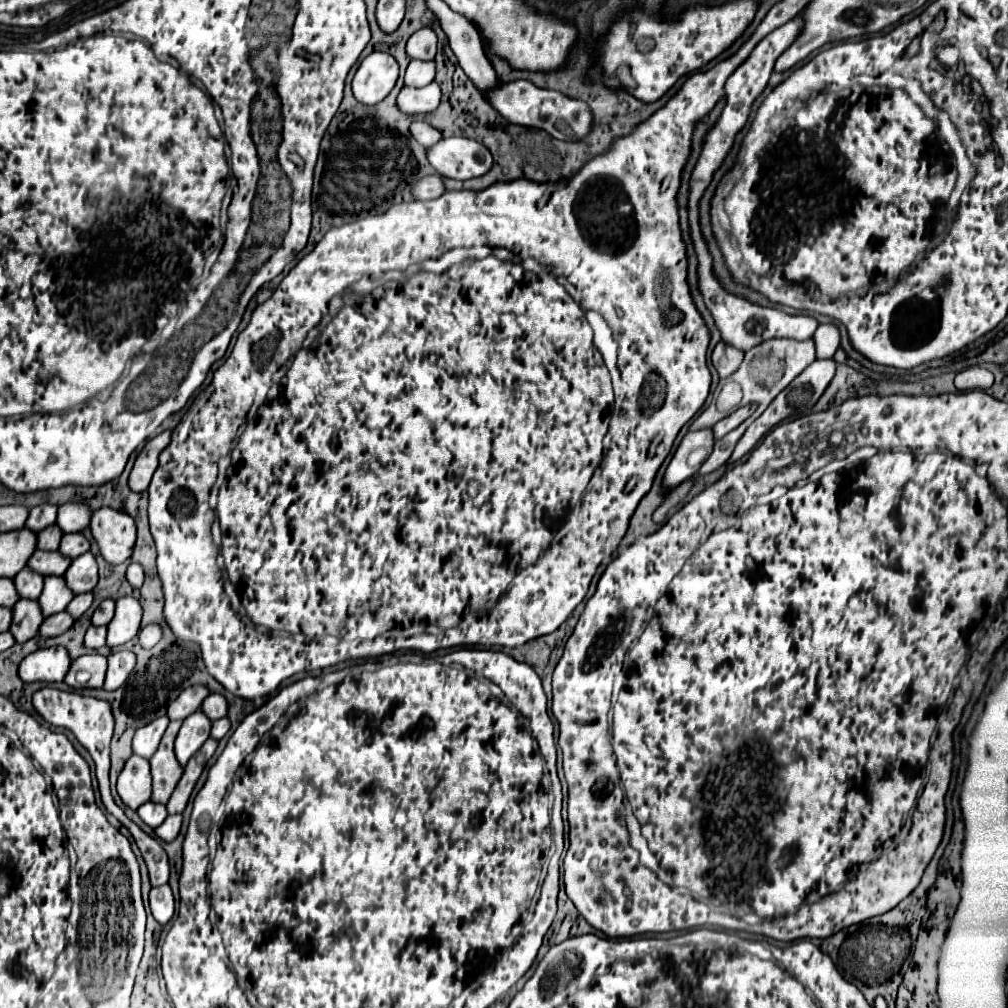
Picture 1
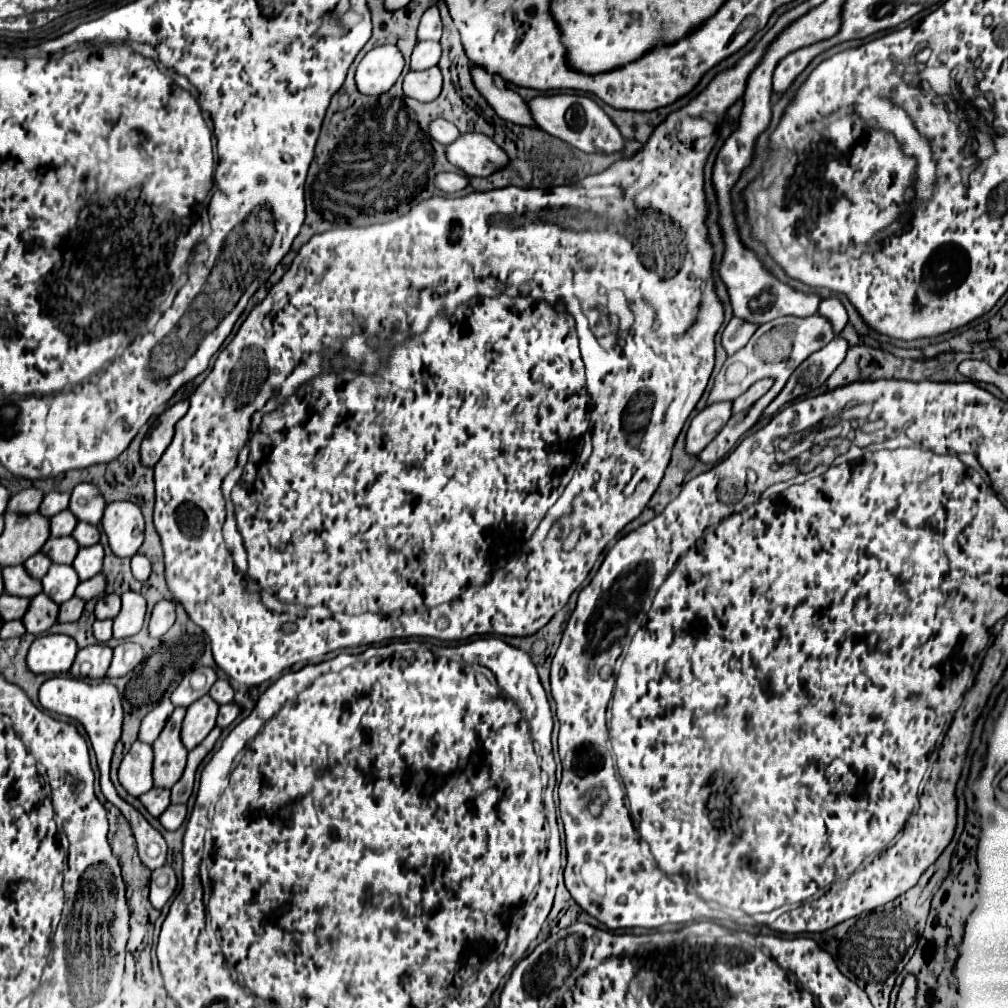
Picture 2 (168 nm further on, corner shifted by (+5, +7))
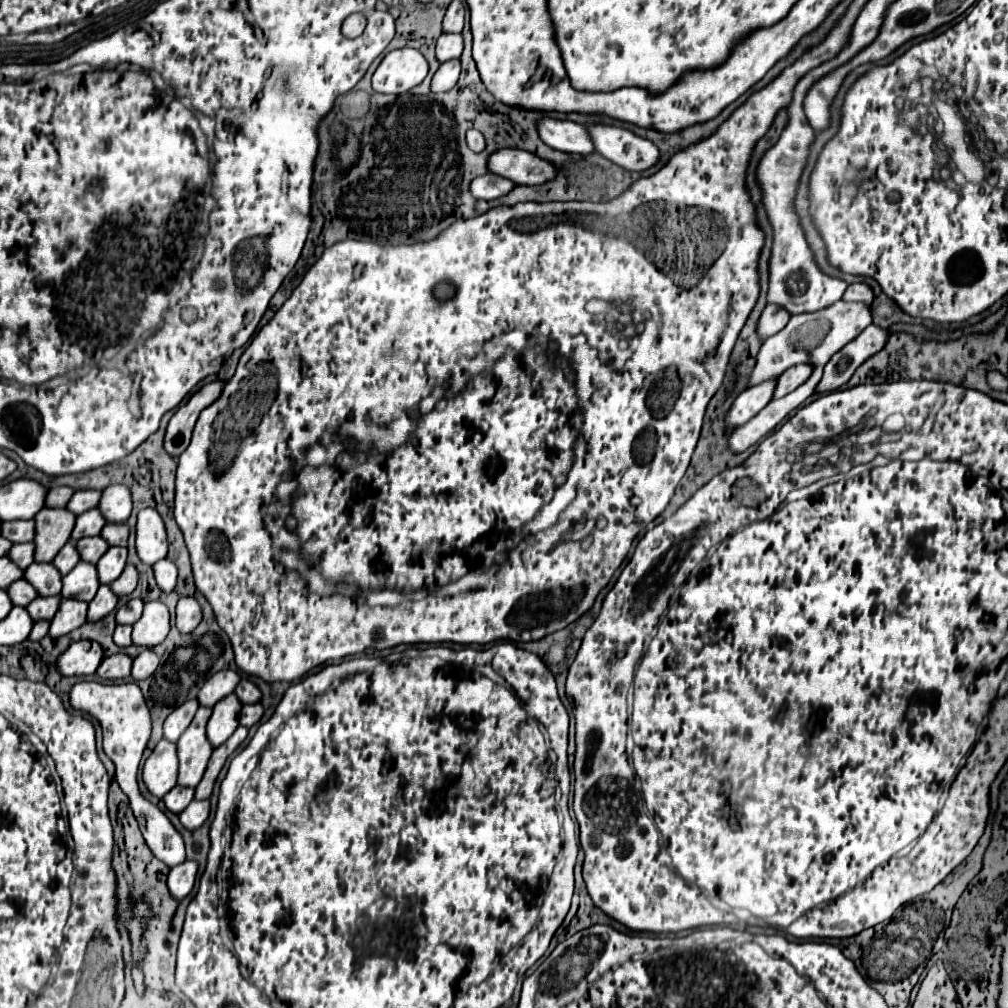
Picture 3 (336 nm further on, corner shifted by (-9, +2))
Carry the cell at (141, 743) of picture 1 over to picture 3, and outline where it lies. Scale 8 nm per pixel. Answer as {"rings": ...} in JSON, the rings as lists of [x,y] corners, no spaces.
{"rings":[[[190,699],[190,701],[186,701],[184,705],[180,705],[178,709],[174,709],[174,711],[168,715],[166,723],[164,723],[164,737],[166,737],[168,741],[174,741],[174,743],[176,743],[176,741],[180,739],[180,735],[182,735],[182,733],[188,729],[188,725],[192,723],[198,707],[200,707],[198,701],[196,701],[196,699]]]}

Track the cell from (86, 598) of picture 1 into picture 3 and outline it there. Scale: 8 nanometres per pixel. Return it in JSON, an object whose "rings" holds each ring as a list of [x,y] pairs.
{"rings":[[[126,565],[126,569],[122,571],[122,575],[114,583],[110,583],[112,591],[118,597],[128,597],[136,589],[136,585],[138,585],[138,571],[136,571],[134,565]]]}

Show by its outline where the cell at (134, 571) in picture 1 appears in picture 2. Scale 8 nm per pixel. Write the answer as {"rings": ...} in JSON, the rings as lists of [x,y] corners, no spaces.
{"rings":[[[136,554],[132,558],[132,574],[136,580],[146,580],[150,576],[150,562],[146,556],[142,554]]]}

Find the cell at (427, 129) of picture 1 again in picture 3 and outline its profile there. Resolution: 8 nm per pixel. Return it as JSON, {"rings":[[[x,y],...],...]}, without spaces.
{"rings":[[[470,129],[470,131],[466,133],[466,141],[468,141],[468,147],[470,147],[474,153],[480,153],[480,151],[486,149],[486,139],[484,139],[484,135],[482,135],[480,131],[476,131],[476,129]]]}

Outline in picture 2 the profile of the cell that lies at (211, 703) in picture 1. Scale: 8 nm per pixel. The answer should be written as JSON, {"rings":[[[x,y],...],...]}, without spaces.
{"rings":[[[216,680],[214,686],[212,686],[212,690],[210,690],[208,694],[210,694],[210,698],[216,700],[218,704],[230,704],[232,698],[234,698],[234,692],[232,692],[228,680]]]}

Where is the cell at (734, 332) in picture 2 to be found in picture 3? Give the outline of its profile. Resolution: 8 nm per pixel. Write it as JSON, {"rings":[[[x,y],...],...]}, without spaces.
{"rings":[[[768,303],[762,317],[760,317],[760,321],[758,321],[760,339],[776,335],[780,329],[786,327],[788,319],[790,319],[788,311],[782,311],[782,307],[774,307],[774,303]]]}

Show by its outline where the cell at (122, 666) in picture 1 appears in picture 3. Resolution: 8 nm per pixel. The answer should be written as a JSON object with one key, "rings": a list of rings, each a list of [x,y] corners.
{"rings":[[[144,649],[136,659],[134,659],[134,665],[132,665],[132,679],[140,681],[140,679],[146,679],[150,677],[156,667],[160,663],[160,657],[152,651],[152,649]]]}

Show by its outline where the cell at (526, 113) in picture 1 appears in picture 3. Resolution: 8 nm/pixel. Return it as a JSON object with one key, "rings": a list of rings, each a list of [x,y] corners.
{"rings":[[[590,125],[586,129],[592,135],[596,151],[628,171],[646,171],[660,159],[660,151],[654,143],[628,129],[610,125]]]}

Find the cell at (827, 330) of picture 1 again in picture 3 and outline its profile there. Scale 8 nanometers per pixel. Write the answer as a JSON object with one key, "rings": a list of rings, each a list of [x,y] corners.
{"rings":[[[852,283],[852,285],[848,285],[848,289],[846,289],[842,299],[860,301],[860,303],[872,303],[874,293],[872,293],[870,285],[866,285],[866,283]]]}

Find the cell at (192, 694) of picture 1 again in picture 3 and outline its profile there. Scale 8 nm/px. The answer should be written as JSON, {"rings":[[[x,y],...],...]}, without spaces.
{"rings":[[[222,669],[218,673],[214,673],[200,689],[198,693],[198,701],[202,707],[214,707],[220,699],[224,699],[226,695],[230,695],[236,685],[240,681],[240,675],[232,669]]]}

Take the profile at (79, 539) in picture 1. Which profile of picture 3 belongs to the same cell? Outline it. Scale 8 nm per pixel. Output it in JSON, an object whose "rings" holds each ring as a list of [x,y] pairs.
{"rings":[[[108,523],[102,533],[100,533],[110,545],[128,545],[128,535],[130,535],[130,527],[128,523]]]}

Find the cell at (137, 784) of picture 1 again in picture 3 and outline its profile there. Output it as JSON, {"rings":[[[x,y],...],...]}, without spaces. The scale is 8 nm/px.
{"rings":[[[162,739],[144,763],[144,783],[154,797],[164,797],[178,779],[176,743]]]}

